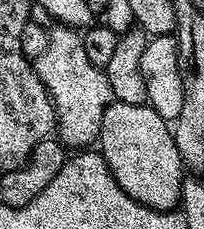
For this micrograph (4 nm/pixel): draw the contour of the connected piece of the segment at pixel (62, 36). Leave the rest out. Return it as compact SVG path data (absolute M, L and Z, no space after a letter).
M54 24L49 29L47 51L35 58L35 68L57 108L56 136L66 146L74 145L77 151L92 146L89 144L92 141L94 144L100 138L103 111L107 111L113 101L113 92L105 78L104 69L95 67L95 63L87 59L81 33L72 25Z

